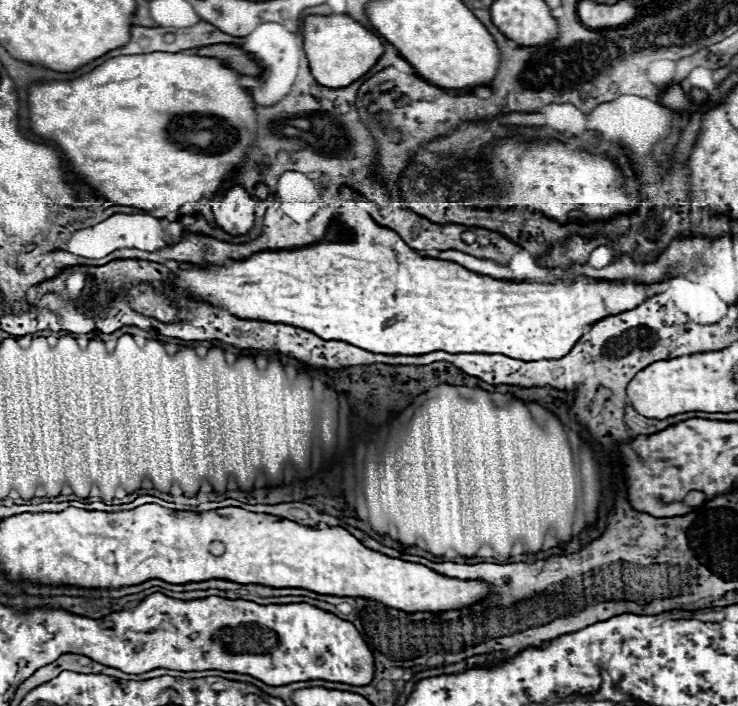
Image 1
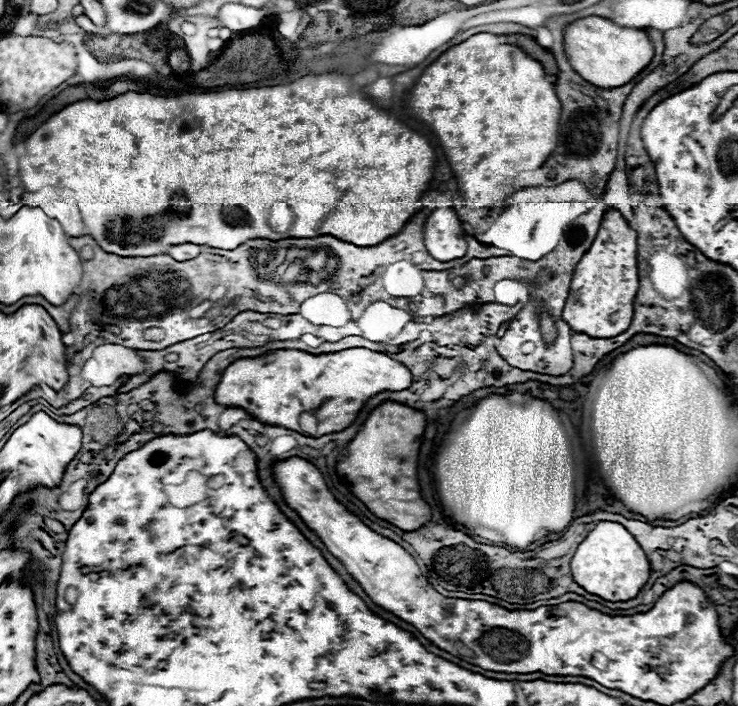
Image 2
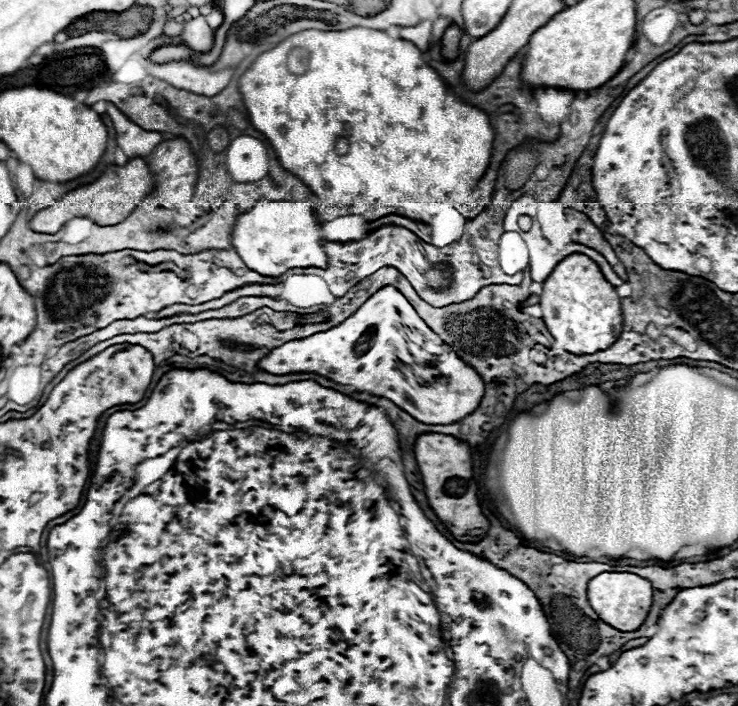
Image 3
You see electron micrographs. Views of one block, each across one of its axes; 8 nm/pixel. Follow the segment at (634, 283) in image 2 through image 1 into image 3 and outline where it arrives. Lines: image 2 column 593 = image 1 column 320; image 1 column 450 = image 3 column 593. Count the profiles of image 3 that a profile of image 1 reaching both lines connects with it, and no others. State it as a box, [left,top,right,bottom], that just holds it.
[540,254,622,354]

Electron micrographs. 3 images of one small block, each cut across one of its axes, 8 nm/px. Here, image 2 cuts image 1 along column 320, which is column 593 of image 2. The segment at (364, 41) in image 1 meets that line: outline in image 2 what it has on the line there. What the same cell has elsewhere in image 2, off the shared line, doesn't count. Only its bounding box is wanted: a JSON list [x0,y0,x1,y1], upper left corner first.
[564,16,654,88]

